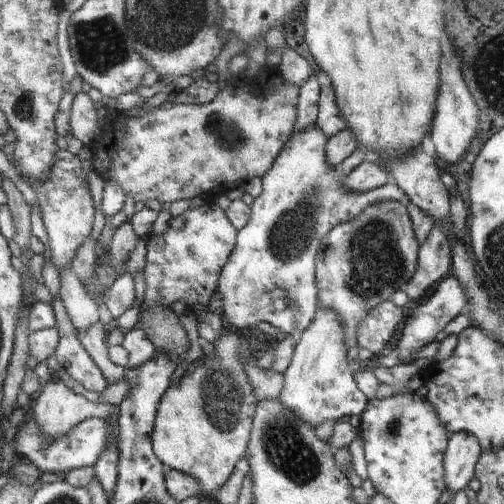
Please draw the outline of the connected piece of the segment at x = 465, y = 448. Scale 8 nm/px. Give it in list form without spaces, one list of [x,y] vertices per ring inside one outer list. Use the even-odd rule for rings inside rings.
[[[460,431],[449,436],[443,458],[447,489],[456,494],[468,486],[475,477],[481,451],[479,440],[469,432]]]

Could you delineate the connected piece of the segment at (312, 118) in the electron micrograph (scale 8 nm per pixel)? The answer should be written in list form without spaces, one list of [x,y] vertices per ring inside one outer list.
[[[312,73],[299,88],[297,117],[295,120],[296,124],[293,126],[293,132],[315,124],[319,113],[319,94],[319,80],[318,77]]]

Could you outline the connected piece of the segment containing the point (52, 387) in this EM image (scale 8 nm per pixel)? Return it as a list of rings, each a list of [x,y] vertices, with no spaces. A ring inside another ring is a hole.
[[[60,377],[57,379],[49,378],[43,384],[38,394],[33,397],[29,410],[29,414],[38,423],[40,430],[43,430],[44,434],[51,437],[66,434],[73,426],[76,426],[84,419],[98,417],[108,420],[112,417],[117,418],[118,413],[119,407],[116,405],[93,403],[79,393],[76,393],[76,391],[72,391]]]

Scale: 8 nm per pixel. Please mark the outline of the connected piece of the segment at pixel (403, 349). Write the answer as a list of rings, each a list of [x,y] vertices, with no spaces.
[[[450,275],[442,279],[442,282],[436,286],[433,295],[425,298],[416,308],[412,308],[412,312],[406,318],[405,325],[399,330],[402,335],[399,336],[397,346],[392,352],[397,354],[402,364],[409,365],[417,358],[417,352],[421,348],[434,341],[440,330],[443,330],[453,318],[456,318],[456,315],[464,312],[466,305],[467,300],[464,289],[460,282],[456,280],[456,277]]]

